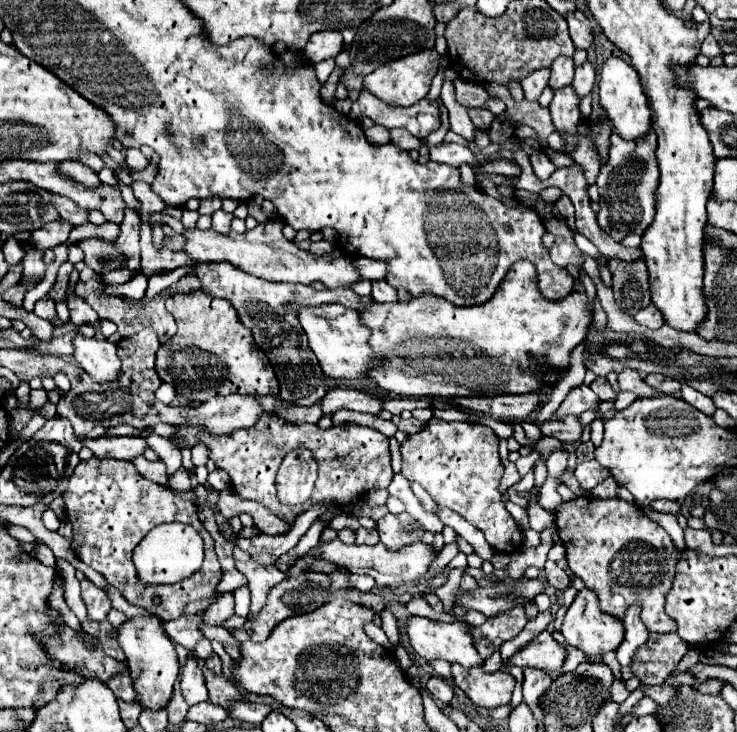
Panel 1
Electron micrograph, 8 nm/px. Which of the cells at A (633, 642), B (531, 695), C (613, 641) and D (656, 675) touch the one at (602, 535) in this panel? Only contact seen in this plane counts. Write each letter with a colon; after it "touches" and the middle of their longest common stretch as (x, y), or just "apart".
A: touches (638, 614)
B: apart
C: touches (598, 605)
D: touches (662, 632)

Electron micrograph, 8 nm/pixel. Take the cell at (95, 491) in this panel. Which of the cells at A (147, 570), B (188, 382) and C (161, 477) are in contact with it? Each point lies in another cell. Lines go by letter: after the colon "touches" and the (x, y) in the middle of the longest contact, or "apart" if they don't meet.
A: touches (176, 581)
B: apart
C: touches (143, 475)

